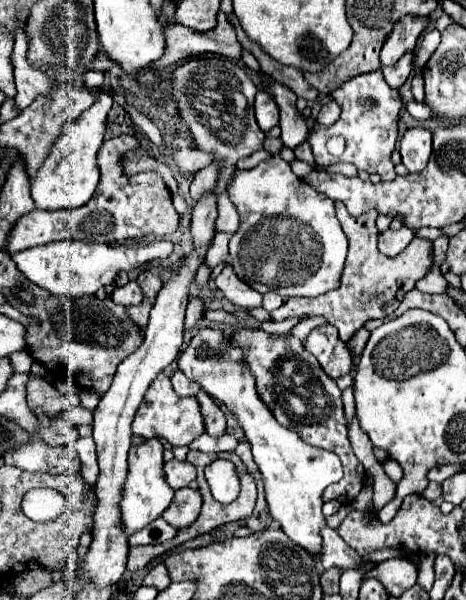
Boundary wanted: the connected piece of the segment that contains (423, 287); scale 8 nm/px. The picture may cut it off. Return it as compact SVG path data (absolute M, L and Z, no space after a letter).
M431 256L431 270L417 282L417 288L421 292L447 292L447 280L439 270L439 264L435 262L435 256Z

